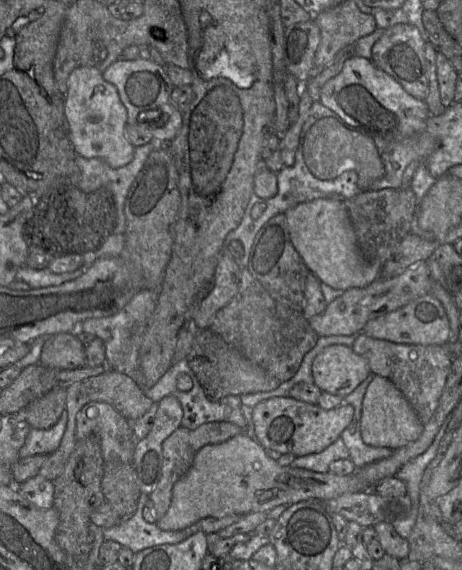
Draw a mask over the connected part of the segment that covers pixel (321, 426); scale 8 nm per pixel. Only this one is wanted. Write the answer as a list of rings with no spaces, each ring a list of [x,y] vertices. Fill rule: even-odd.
[[[272,397],[259,402],[253,407],[252,420],[257,441],[265,448],[281,454],[291,453],[296,457],[319,453],[326,449],[341,436],[341,432],[351,423],[354,415],[354,407],[347,403],[324,410],[317,404],[309,404],[291,397]]]

